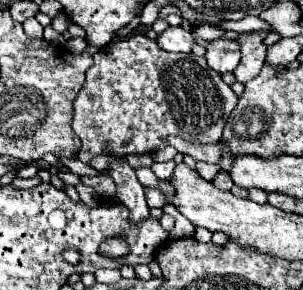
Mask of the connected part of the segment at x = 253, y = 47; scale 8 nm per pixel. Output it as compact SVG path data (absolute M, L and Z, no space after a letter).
M250 32L242 34L238 38L240 50L242 50L242 60L234 70L234 76L238 82L248 82L256 78L264 66L264 56L266 56L266 46L264 46L264 32Z

